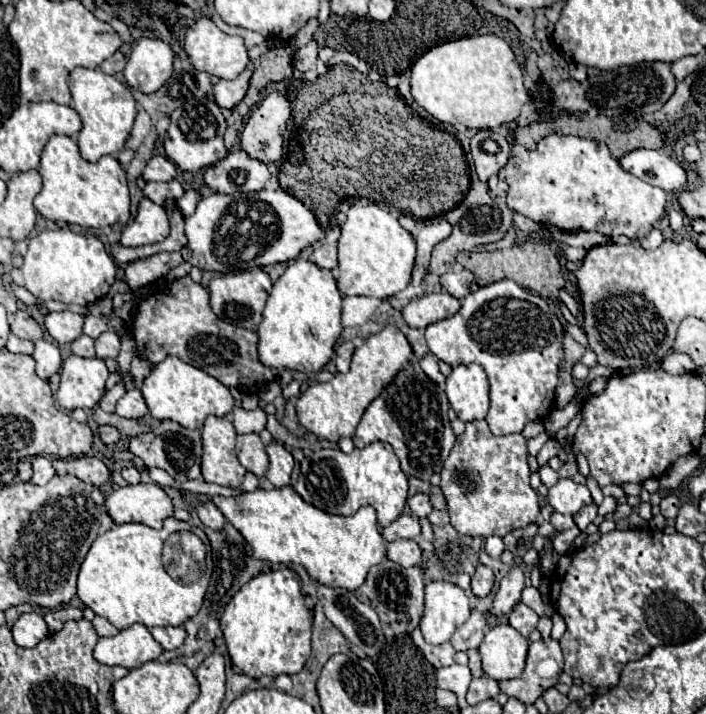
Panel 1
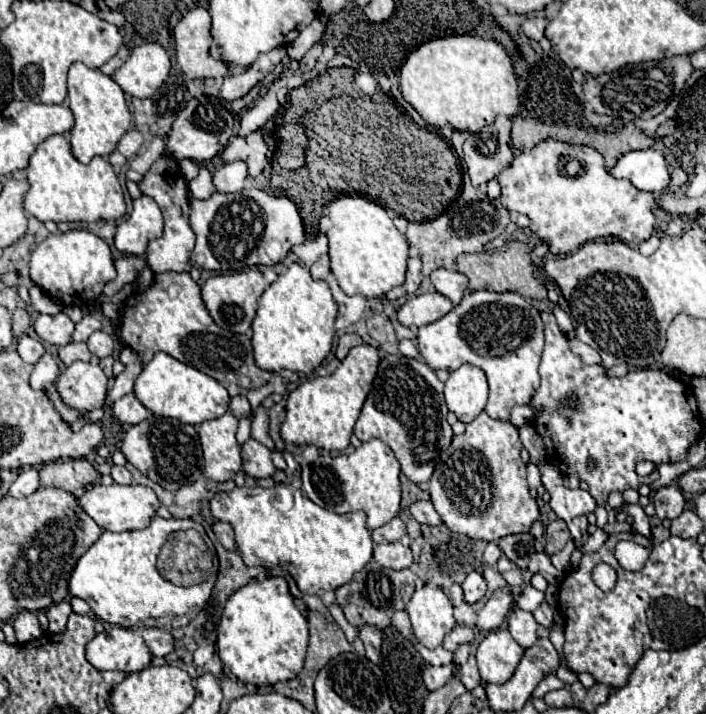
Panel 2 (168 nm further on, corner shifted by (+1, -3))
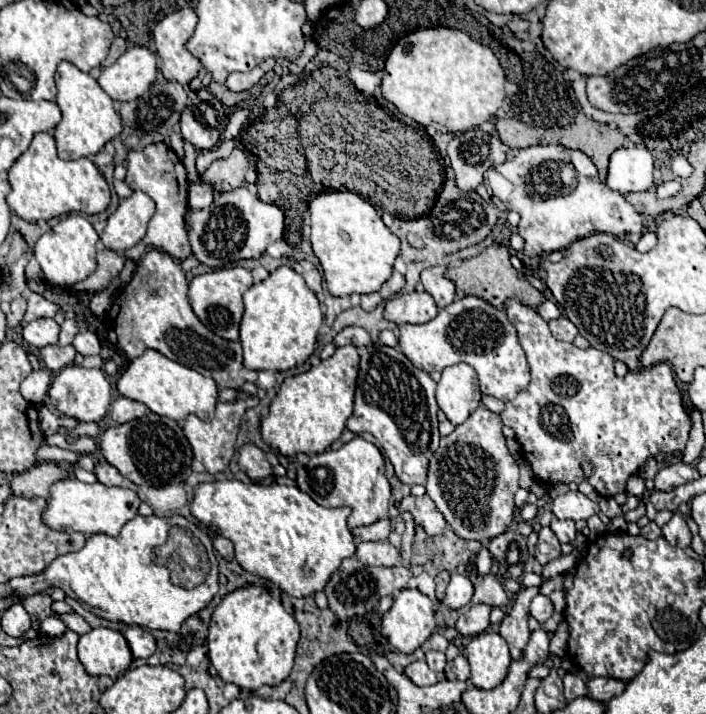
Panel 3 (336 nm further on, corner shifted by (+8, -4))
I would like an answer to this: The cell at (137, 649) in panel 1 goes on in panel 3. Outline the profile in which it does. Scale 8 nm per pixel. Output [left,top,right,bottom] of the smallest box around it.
[77,628,133,678]

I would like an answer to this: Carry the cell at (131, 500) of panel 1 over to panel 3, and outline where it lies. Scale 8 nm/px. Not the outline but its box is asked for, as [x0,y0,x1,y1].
[41,476,141,536]

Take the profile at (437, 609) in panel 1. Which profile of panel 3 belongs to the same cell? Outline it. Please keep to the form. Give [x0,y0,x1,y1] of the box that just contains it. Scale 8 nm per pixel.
[381,588,435,654]

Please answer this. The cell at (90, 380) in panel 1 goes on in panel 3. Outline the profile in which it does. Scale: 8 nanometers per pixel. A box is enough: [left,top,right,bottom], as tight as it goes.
[49,364,111,422]

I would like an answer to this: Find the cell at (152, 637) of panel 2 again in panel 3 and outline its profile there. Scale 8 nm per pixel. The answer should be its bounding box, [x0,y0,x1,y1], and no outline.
[123,626,155,658]

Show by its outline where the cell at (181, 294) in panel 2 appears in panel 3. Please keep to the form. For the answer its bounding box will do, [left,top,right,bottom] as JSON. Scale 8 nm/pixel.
[107,248,257,390]

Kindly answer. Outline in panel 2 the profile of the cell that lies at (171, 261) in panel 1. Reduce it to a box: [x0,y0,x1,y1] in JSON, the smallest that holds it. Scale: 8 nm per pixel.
[104,255,146,297]

